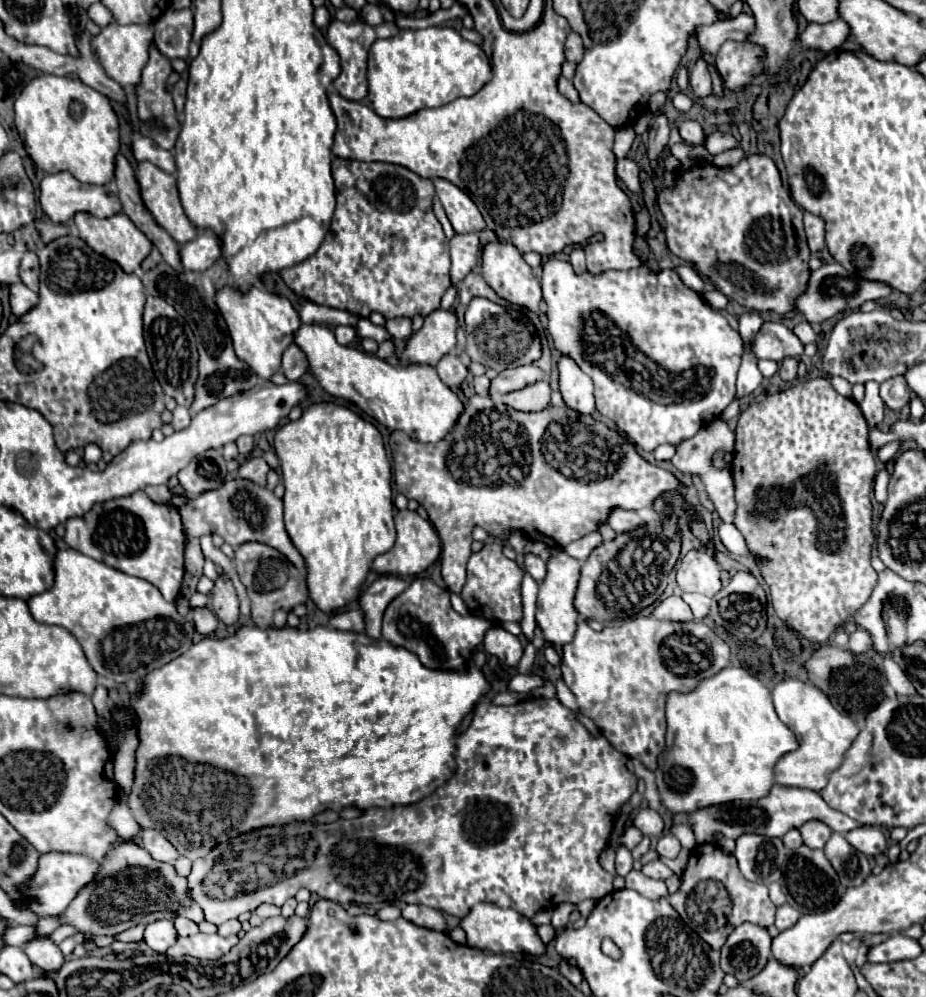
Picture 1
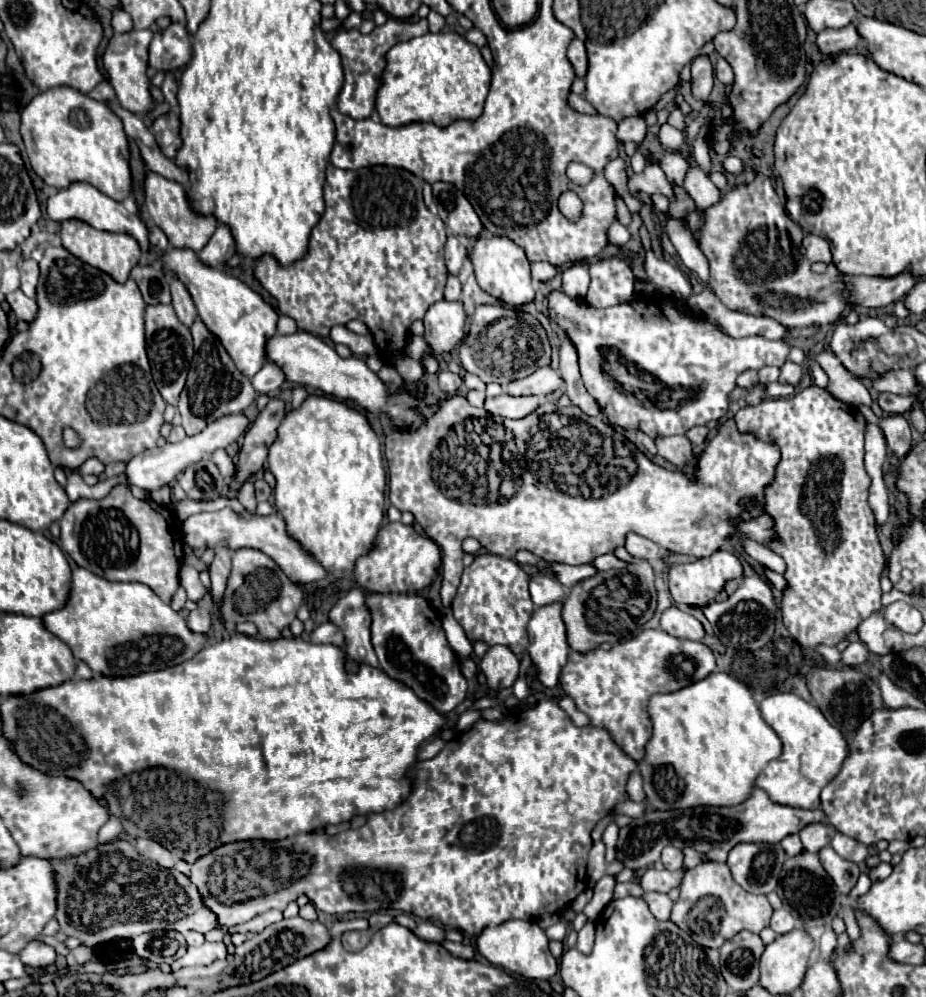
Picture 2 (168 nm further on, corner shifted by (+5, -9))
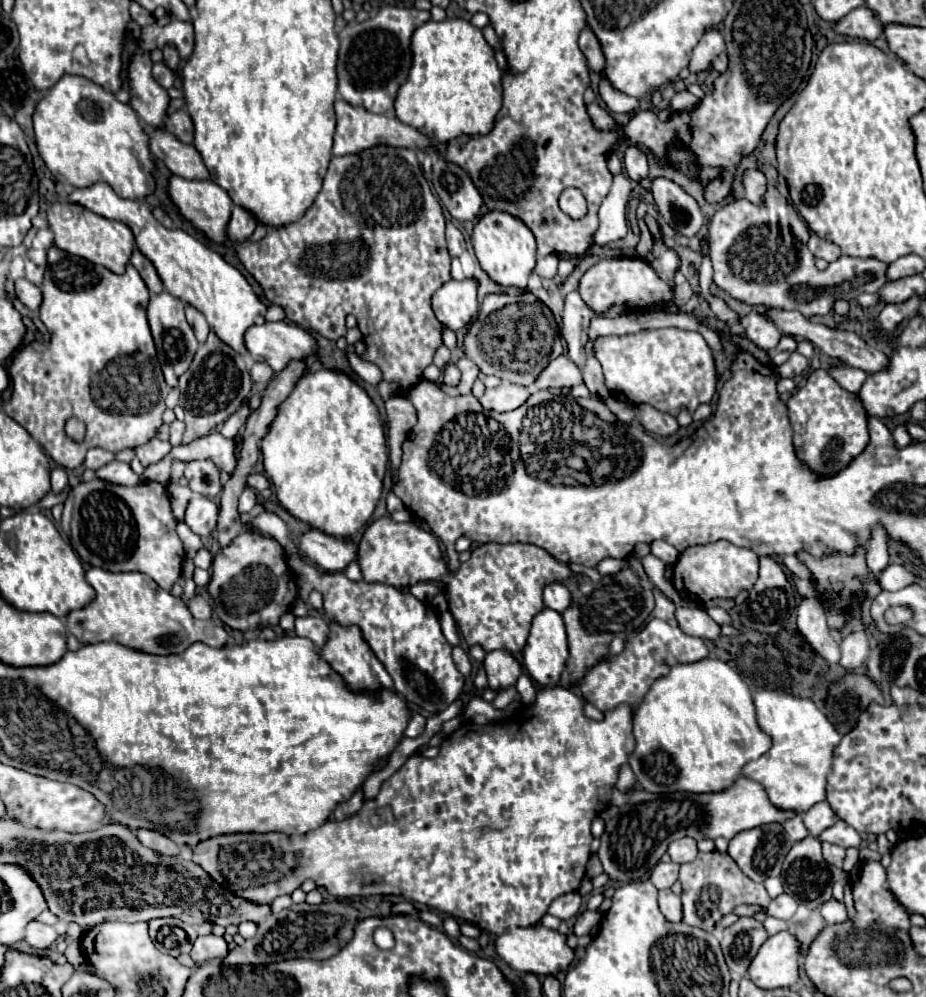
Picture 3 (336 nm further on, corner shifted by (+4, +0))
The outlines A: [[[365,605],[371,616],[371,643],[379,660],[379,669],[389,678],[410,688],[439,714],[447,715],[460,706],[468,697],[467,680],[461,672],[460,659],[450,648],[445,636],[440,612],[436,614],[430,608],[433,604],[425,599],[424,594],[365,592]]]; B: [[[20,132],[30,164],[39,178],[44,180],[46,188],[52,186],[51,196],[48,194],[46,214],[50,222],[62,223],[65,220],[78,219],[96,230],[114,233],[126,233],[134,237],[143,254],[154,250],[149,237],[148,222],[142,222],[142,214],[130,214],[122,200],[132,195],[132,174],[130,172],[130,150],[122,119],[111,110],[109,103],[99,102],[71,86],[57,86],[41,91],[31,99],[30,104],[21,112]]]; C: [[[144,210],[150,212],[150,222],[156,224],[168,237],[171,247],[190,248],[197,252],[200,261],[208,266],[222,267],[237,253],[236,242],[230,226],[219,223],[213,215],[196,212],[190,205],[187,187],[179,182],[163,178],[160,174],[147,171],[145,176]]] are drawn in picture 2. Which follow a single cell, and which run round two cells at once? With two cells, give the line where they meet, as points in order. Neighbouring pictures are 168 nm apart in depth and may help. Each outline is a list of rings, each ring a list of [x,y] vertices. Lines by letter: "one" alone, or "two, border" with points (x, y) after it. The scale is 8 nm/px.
A: one
B: two, border (53, 190), (62, 189), (73, 181), (85, 181), (108, 196), (121, 201)
C: two, border (219, 223), (209, 238), (198, 253)

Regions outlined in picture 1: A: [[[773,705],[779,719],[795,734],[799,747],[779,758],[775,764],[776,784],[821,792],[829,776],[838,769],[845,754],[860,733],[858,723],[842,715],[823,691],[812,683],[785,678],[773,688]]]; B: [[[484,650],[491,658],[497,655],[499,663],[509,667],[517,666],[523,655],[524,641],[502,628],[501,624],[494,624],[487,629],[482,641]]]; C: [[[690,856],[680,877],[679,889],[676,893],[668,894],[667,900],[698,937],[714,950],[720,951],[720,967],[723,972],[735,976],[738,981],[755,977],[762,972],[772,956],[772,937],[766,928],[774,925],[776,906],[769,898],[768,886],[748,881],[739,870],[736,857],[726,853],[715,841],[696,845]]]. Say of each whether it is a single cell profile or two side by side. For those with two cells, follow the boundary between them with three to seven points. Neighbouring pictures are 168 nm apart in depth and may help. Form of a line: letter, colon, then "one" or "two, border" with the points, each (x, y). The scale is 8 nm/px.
A: one
B: one
C: two, border (765, 928), (753, 922), (742, 922), (726, 937), (720, 950)

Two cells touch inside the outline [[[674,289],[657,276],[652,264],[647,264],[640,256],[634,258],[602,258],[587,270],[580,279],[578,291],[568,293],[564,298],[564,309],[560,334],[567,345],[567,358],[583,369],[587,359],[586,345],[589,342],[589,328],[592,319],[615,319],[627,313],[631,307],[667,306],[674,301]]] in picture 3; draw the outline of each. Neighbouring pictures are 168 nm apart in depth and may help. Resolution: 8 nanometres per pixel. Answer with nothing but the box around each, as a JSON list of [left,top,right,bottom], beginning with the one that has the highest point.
[[578,256,674,312],[560,291,628,370]]

